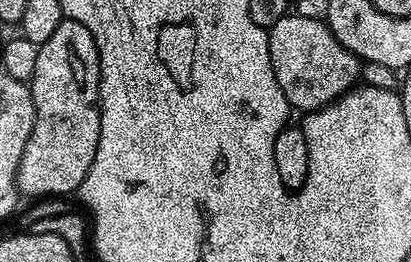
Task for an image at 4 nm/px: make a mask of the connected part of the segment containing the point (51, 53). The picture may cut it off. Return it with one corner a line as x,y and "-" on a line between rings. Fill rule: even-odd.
66,18
58,30
54,30
54,35
38,46
38,62
34,65
30,87
36,117
34,130
30,130
22,162
16,171
16,187
28,196
75,193
94,162
100,141
100,55
90,30
86,30
82,22

